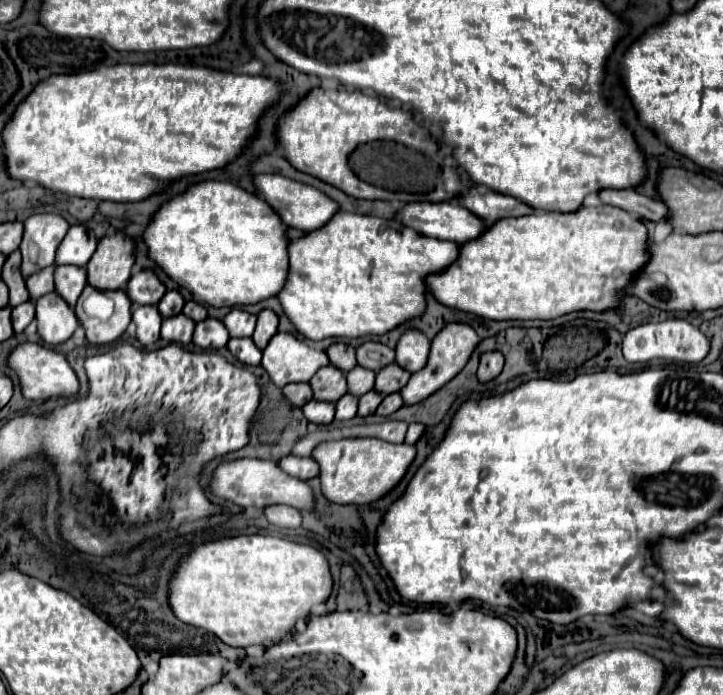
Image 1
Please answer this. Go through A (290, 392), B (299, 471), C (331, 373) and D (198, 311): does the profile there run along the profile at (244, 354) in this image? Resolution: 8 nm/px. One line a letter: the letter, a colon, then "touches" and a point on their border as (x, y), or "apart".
A: apart
B: apart
C: apart
D: apart

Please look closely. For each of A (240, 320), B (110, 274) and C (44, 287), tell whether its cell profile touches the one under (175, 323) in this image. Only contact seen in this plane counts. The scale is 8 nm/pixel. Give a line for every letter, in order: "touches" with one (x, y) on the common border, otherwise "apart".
A: apart
B: apart
C: apart

